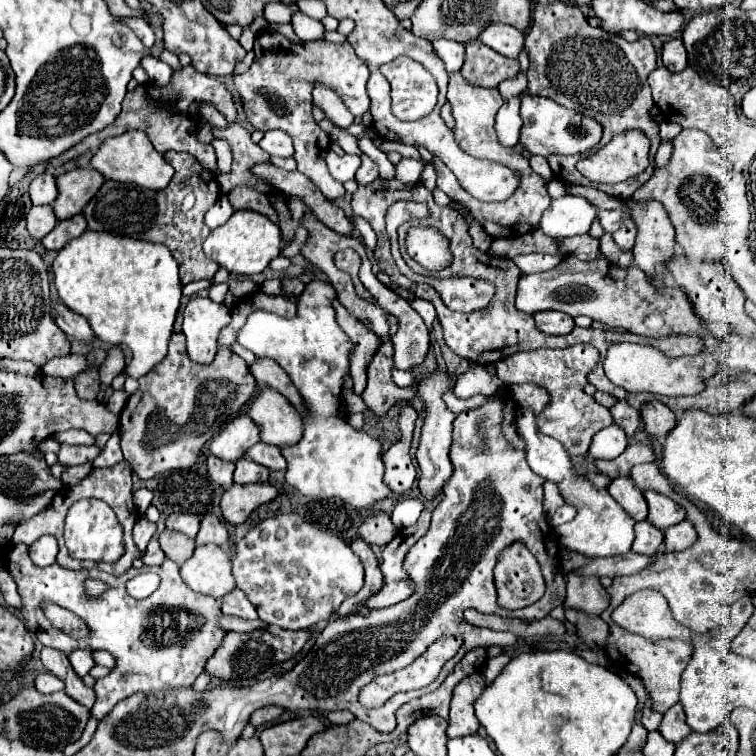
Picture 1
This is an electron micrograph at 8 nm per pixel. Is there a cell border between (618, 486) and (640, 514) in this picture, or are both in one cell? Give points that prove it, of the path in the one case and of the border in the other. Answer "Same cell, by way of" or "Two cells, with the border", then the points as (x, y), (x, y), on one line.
Same cell, by way of (631, 500)

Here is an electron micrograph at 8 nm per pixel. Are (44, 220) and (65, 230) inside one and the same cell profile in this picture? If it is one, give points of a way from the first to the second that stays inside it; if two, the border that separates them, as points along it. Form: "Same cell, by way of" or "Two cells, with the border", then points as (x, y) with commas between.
Two cells, with the border (40, 241), (46, 235), (48, 235), (50, 231), (52, 231), (52, 229), (58, 224), (59, 220)

